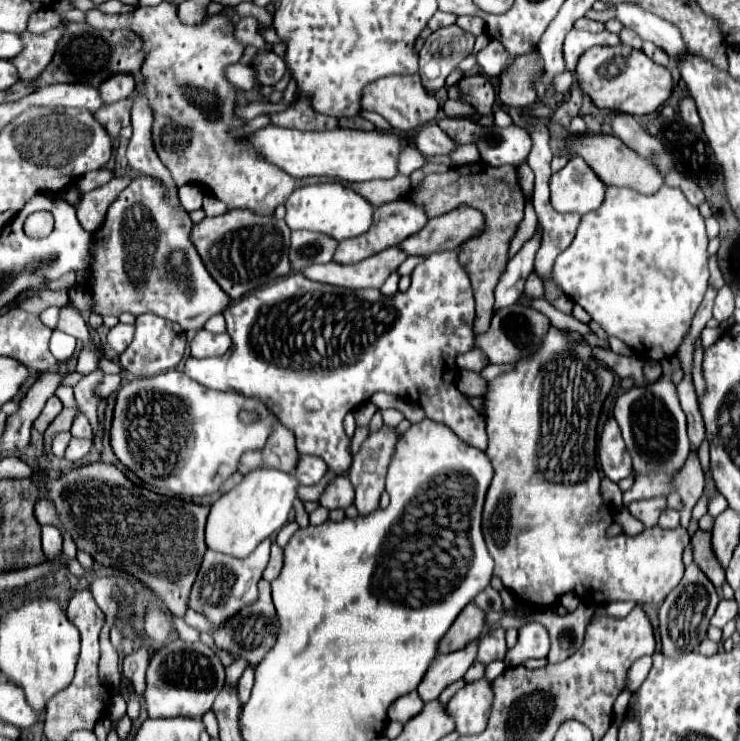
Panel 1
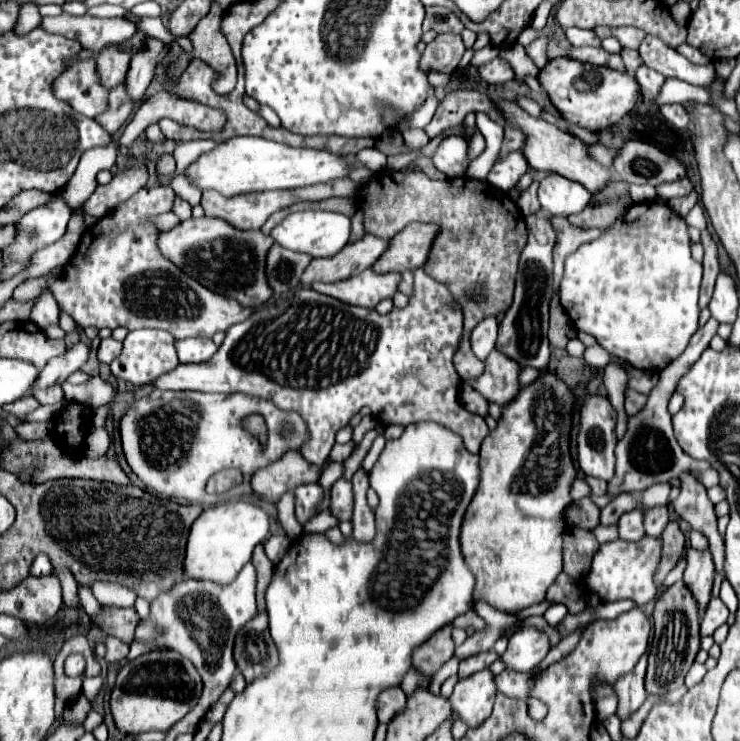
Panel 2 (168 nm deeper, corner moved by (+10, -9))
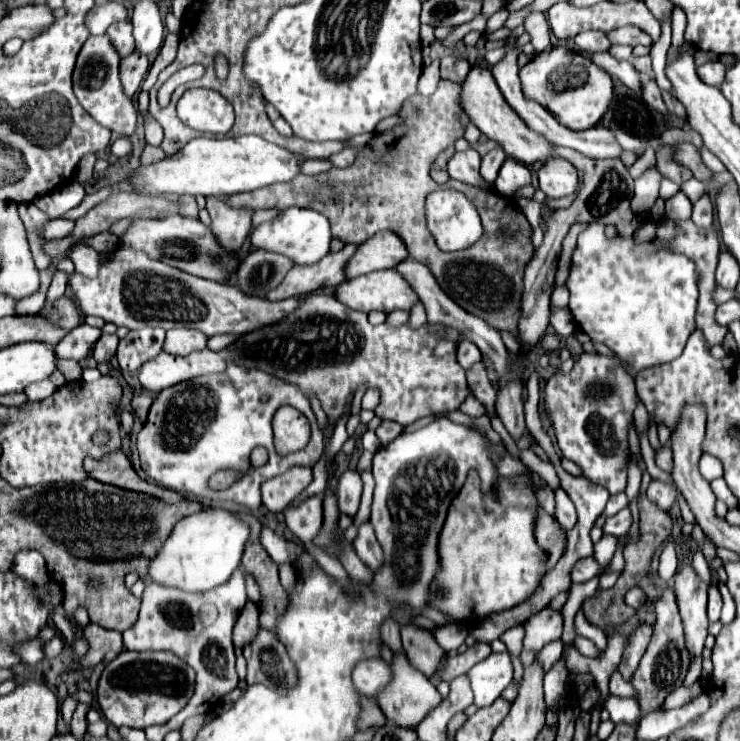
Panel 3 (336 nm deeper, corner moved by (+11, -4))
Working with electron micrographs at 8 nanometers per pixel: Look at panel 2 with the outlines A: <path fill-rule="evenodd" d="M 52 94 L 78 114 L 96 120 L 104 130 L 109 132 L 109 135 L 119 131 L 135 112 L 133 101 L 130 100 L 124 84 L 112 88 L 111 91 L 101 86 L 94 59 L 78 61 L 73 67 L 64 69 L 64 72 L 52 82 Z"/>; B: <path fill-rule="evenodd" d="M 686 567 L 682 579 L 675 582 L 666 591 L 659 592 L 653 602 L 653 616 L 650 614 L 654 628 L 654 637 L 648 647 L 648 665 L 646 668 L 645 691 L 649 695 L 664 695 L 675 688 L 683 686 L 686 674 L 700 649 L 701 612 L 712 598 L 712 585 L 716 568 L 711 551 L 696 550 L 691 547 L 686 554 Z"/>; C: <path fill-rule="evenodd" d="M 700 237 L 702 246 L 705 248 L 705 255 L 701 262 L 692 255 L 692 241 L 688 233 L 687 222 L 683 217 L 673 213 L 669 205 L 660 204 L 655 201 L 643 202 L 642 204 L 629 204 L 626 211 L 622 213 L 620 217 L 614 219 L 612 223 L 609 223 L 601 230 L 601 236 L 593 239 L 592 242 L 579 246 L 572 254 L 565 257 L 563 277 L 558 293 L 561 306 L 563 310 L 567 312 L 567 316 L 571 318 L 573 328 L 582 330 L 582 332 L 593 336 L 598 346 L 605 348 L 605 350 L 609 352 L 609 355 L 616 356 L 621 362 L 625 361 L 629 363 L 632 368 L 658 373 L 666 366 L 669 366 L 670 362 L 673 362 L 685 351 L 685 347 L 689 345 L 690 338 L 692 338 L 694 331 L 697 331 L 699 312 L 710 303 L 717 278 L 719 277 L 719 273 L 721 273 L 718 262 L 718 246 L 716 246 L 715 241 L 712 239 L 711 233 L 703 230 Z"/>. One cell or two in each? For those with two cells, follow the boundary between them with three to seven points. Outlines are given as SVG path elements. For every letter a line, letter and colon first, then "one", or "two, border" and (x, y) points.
A: two, border (109, 91), (104, 111), (94, 119)
B: two, border (682, 579), (692, 595), (701, 611)
C: two, border (701, 262), (701, 280), (697, 300), (700, 309)

